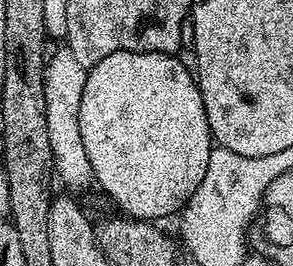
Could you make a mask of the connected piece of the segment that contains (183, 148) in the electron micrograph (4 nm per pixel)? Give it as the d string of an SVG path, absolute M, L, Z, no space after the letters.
M119 50L106 60L98 60L88 70L86 76L86 88L82 88L82 108L78 108L78 128L82 136L82 144L86 144L86 156L90 156L90 168L95 185L100 185L110 197L116 201L116 206L121 215L133 220L160 220L156 218L168 218L179 215L184 205L194 196L198 184L206 176L208 161L214 149L214 139L210 132L210 124L206 120L206 108L202 104L200 89L196 83L193 71L188 70L179 62L179 57L170 54L135 54Z

